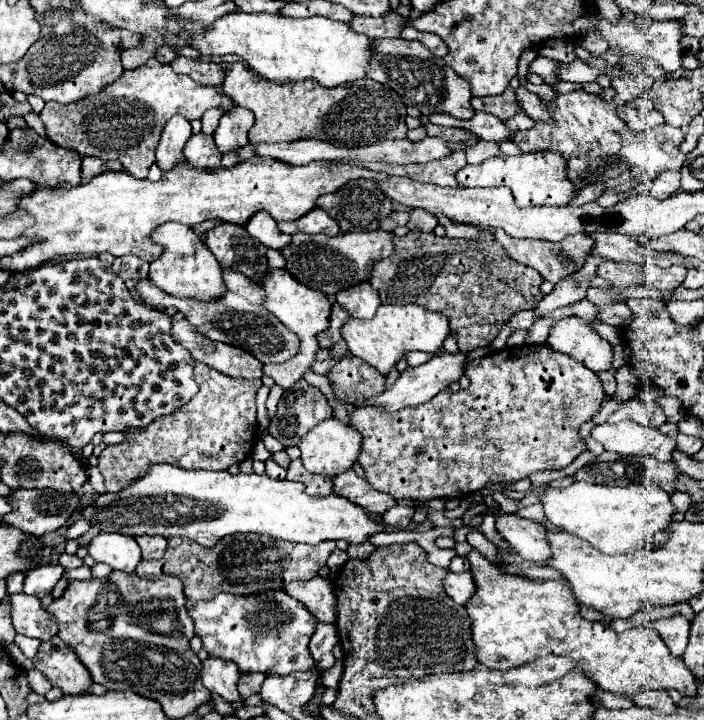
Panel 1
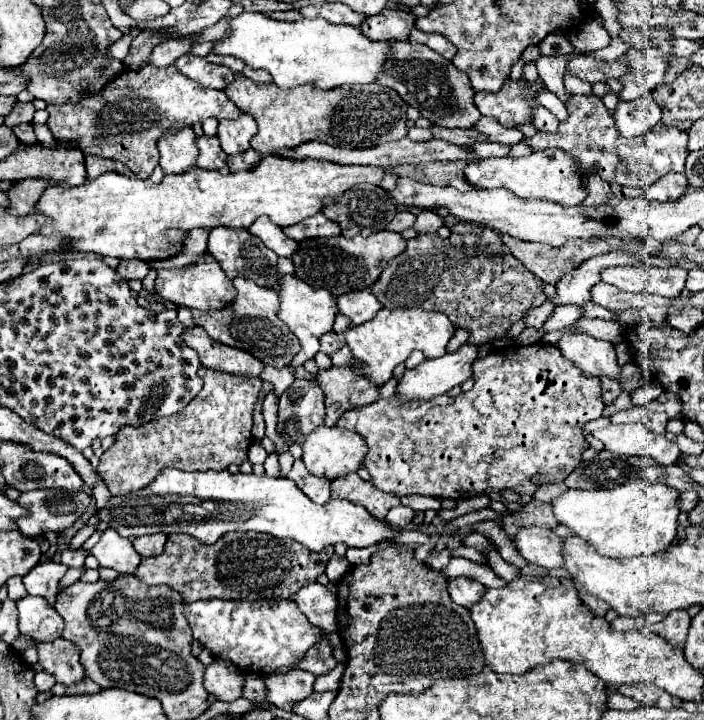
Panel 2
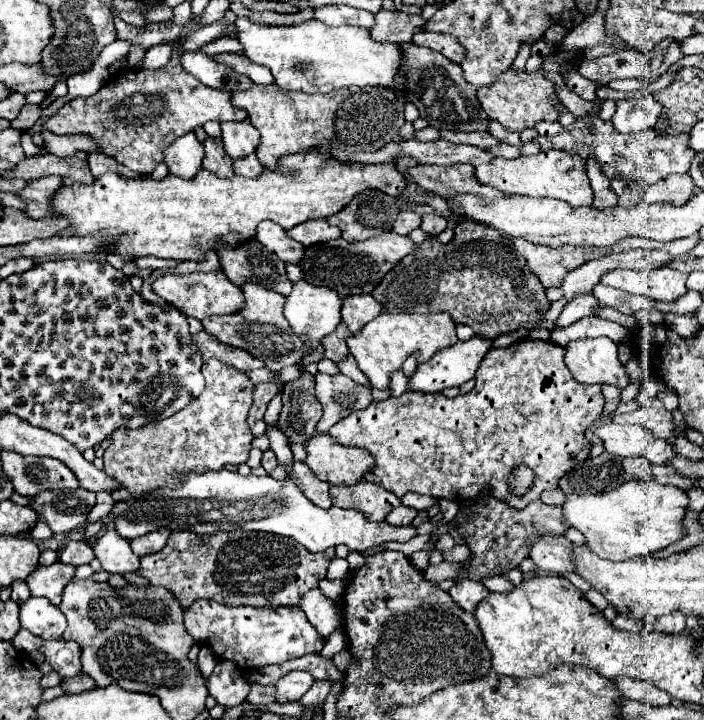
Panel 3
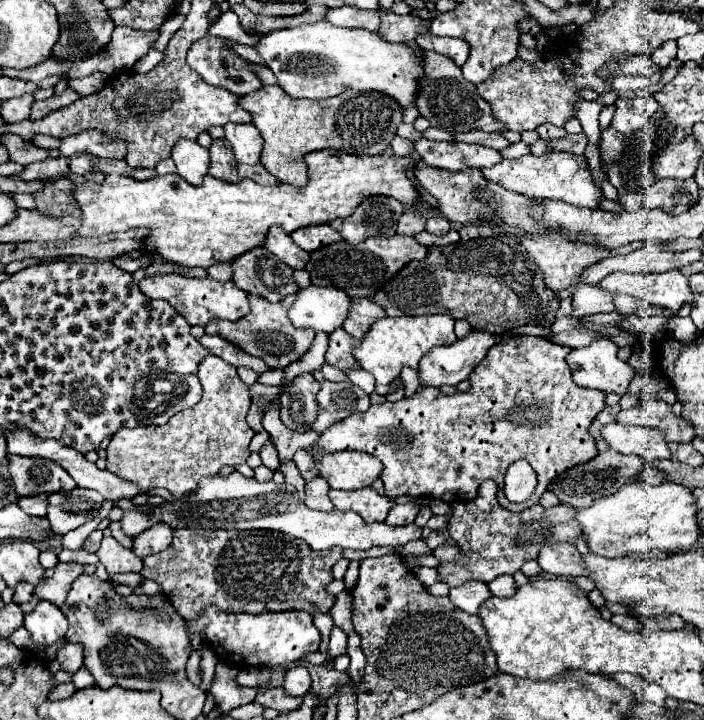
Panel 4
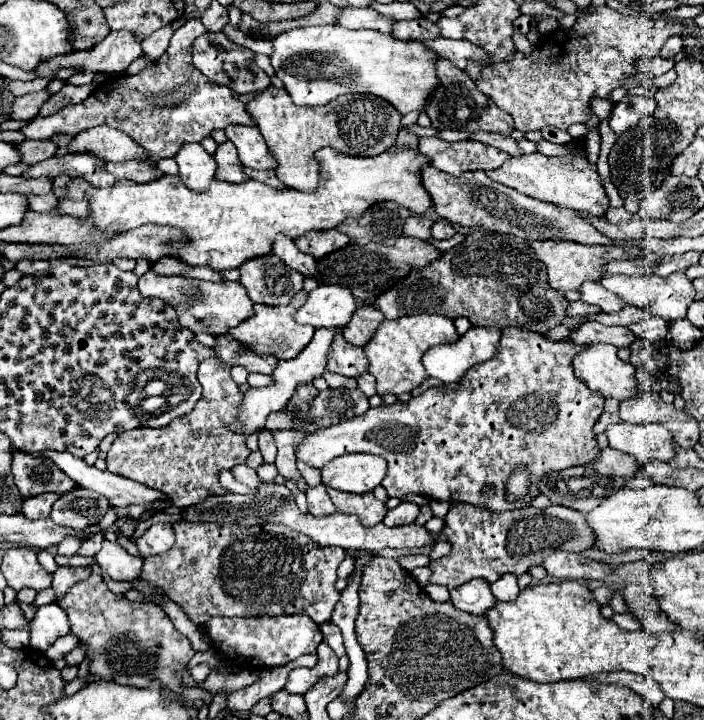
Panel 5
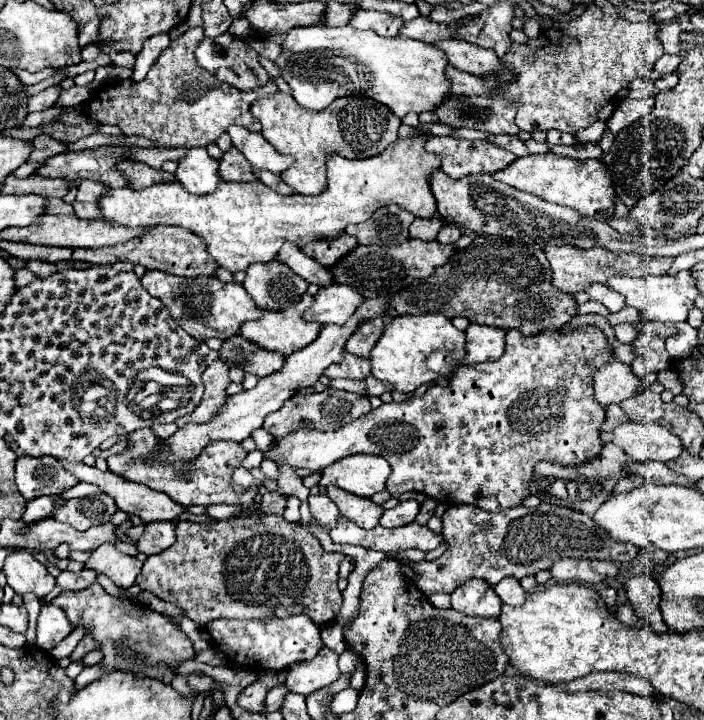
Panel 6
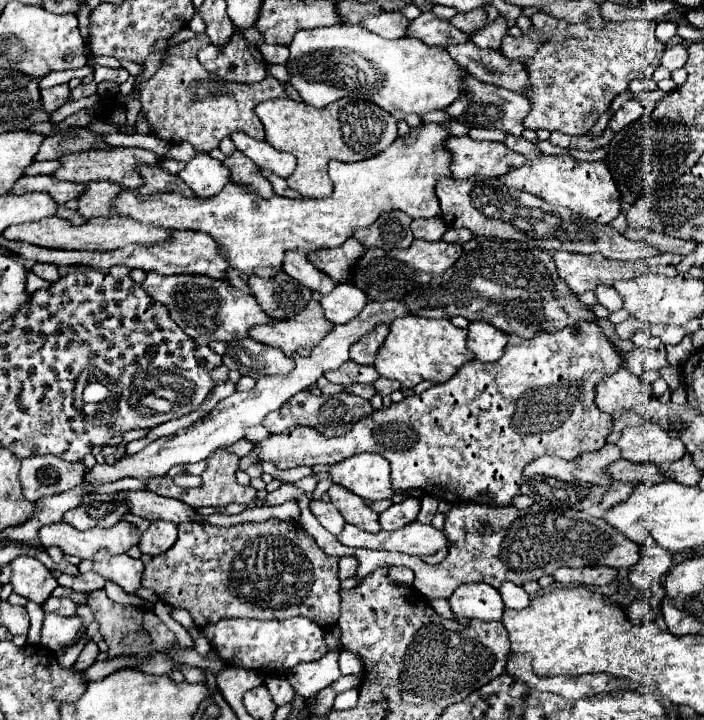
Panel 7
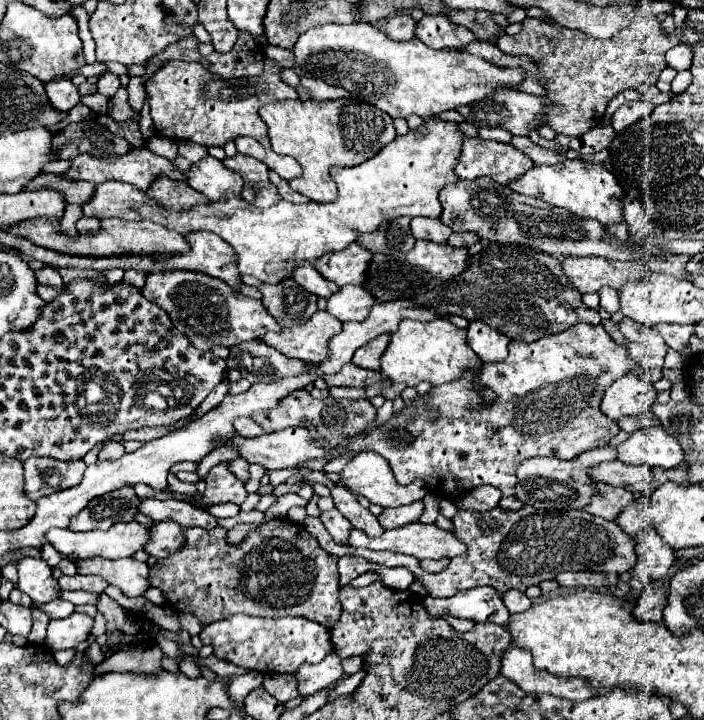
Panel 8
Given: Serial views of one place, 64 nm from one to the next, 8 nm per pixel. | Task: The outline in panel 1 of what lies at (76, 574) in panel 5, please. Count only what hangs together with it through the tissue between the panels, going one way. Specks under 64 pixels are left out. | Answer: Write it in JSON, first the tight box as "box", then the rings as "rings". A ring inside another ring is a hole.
{"box":[24,566,64,606],"rings":[[[40,566],[34,568],[30,572],[26,572],[26,580],[24,580],[24,594],[32,594],[38,596],[42,606],[50,606],[52,604],[52,588],[54,584],[60,580],[64,568],[62,566]]]}

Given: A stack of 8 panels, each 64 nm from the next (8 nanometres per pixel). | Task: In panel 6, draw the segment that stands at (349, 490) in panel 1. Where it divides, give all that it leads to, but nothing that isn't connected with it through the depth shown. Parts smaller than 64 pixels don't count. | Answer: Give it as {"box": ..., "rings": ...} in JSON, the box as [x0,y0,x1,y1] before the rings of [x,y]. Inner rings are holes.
{"box":[326,486,384,528],"rings":[[[328,486],[326,494],[338,506],[340,514],[346,516],[348,520],[356,522],[362,528],[374,528],[374,526],[378,526],[378,520],[380,520],[382,512],[384,512],[380,504],[372,502],[370,498],[348,494],[346,490],[334,488],[334,486]]]}

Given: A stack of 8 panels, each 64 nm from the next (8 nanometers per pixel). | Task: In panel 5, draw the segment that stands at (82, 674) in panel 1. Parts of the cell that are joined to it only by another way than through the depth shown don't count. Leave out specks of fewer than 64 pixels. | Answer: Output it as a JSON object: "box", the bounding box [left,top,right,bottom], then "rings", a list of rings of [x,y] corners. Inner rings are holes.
{"box":[64,644,86,666],"rings":[[[78,644],[74,650],[70,650],[66,656],[64,656],[64,660],[66,660],[66,666],[80,666],[80,662],[86,658],[86,648],[84,648],[84,644]]]}

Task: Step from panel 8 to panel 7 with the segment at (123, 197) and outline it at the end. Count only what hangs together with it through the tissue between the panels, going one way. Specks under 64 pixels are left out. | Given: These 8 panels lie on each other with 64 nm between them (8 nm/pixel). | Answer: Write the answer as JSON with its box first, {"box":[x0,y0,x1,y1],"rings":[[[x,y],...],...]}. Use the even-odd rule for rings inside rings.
{"box":[78,182,122,218],"rings":[[[88,182],[84,192],[78,196],[78,214],[84,218],[108,216],[114,196],[122,188],[112,182]]]}

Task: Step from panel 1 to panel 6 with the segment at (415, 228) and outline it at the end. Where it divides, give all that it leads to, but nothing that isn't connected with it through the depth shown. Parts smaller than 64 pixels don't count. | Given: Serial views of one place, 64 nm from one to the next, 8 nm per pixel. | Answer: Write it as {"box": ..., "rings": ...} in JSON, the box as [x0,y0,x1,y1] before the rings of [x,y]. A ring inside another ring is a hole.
{"box":[438,224,462,244],"rings":[[[442,224],[442,228],[440,228],[440,232],[438,232],[438,242],[440,244],[454,244],[458,238],[462,236],[462,232],[460,232],[460,228],[456,228],[454,224],[450,226],[450,224]]]}

